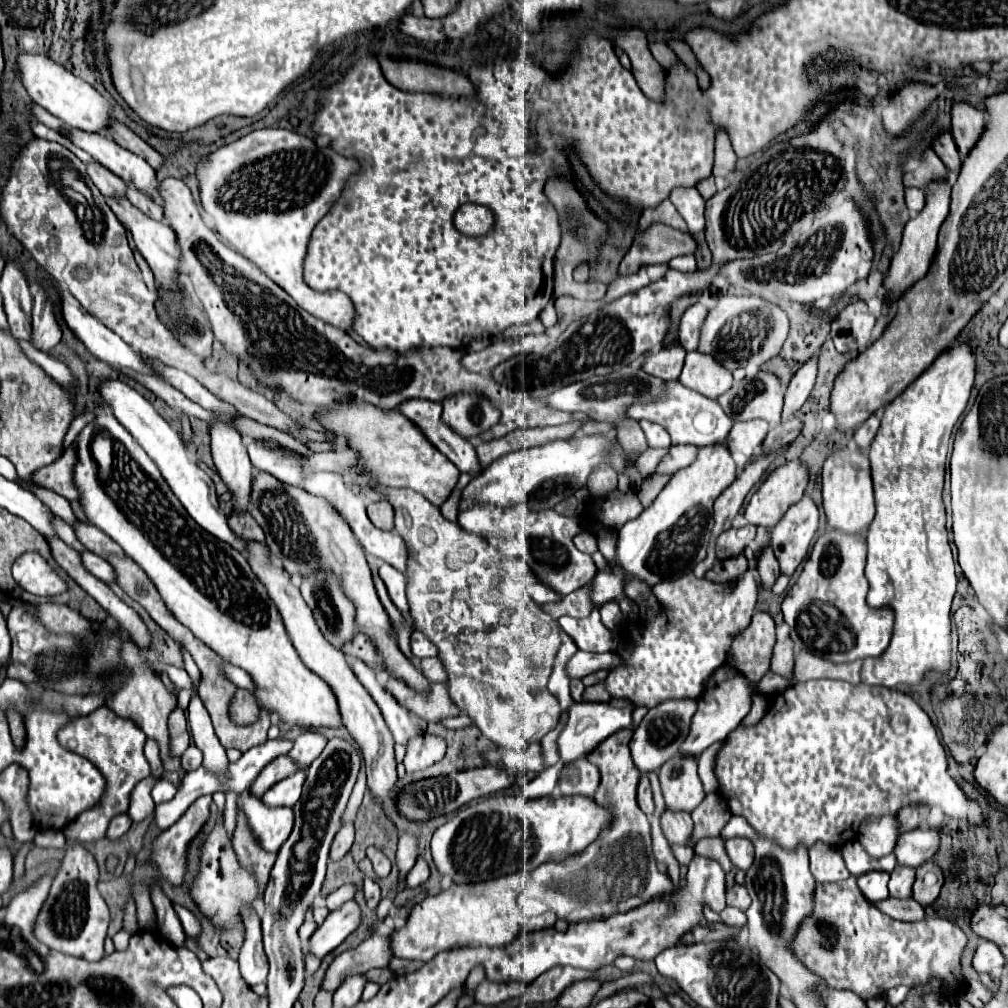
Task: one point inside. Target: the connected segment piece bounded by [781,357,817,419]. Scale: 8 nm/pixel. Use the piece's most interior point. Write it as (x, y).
(800, 387)

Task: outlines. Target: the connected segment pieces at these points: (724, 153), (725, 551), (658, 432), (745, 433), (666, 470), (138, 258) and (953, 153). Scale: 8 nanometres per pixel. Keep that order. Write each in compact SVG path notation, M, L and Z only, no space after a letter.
M725 131L717 133L715 139L715 165L713 165L713 175L715 177L729 177L735 171L735 163L737 163L737 155L731 147L731 141L727 137Z
M755 525L727 529L717 537L717 559L729 559L741 555L747 543L753 539L755 539Z
M641 421L641 429L643 429L645 437L647 437L649 447L669 447L671 445L669 433L661 425L651 423L651 421Z
M763 419L737 421L727 437L727 445L735 457L749 459L761 447L767 431L769 431L769 423Z
M671 445L669 453L661 459L661 463L657 465L655 473L661 473L661 475L675 473L677 469L683 469L683 467L691 465L695 455L697 455L695 445Z
M134 251L133 253L135 261L138 267L140 268L141 274L144 278L145 284L147 285L150 291L154 292L156 298L158 298L157 286L151 268L138 251Z
M941 133L939 139L935 139L933 143L933 151L941 157L941 161L945 163L945 167L949 171L959 171L961 167L961 159L959 159L959 153L957 153L957 145L951 137L951 133Z

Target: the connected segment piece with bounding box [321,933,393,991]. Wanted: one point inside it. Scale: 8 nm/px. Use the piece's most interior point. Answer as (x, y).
(374, 952)

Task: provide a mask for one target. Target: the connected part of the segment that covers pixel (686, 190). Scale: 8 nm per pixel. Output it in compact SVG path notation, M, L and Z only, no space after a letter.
M675 187L671 191L669 199L675 205L675 209L681 213L681 217L685 219L691 235L705 229L706 201L703 201L703 197L699 195L699 191L695 187Z

